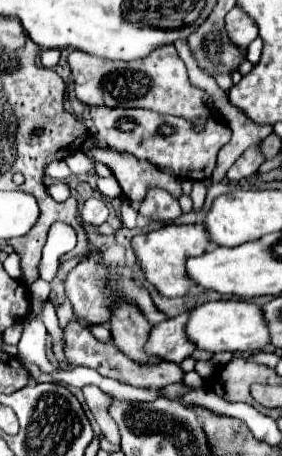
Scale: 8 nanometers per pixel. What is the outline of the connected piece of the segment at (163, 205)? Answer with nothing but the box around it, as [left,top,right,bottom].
[138,188,182,220]

